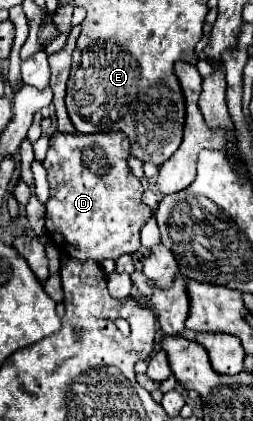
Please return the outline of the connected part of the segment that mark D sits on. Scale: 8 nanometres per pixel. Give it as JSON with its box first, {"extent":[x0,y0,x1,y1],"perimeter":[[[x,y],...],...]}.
{"extent":[44,132,152,262],"perimeter":[[[54,132],[50,148],[44,158],[50,182],[50,198],[46,202],[46,232],[52,242],[74,260],[102,262],[106,258],[118,260],[126,252],[140,248],[140,230],[150,220],[152,208],[142,204],[142,184],[128,168],[130,142],[122,132],[98,132],[98,134],[62,134]]]}

